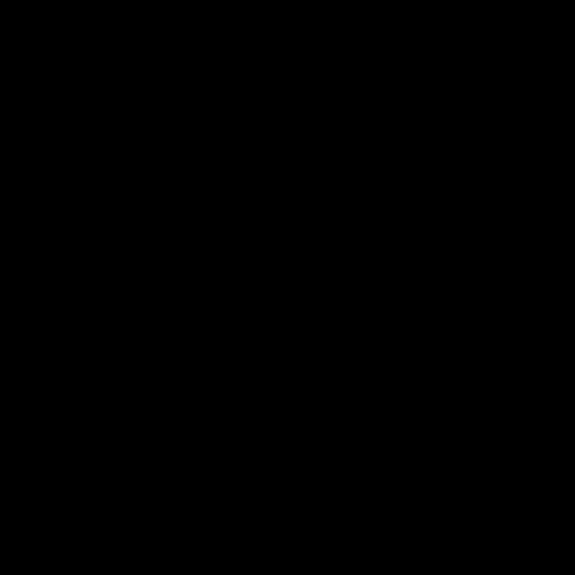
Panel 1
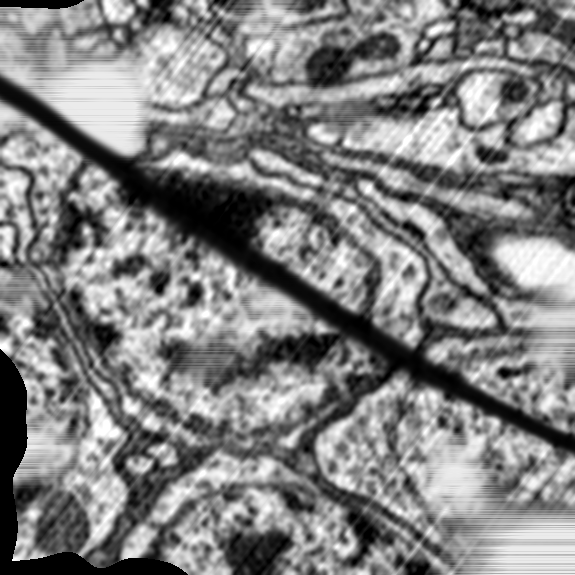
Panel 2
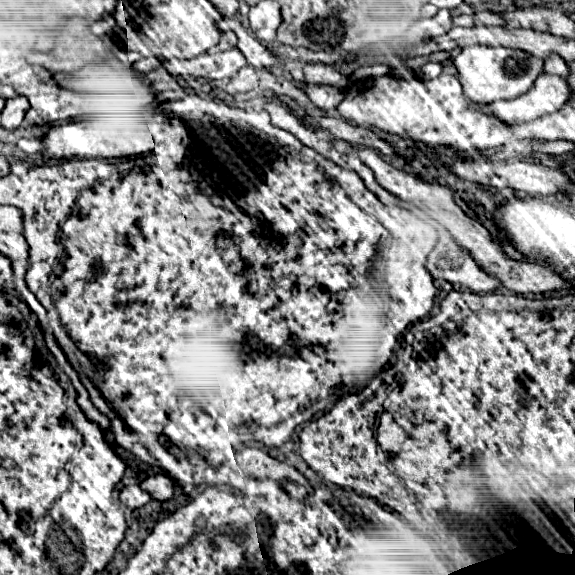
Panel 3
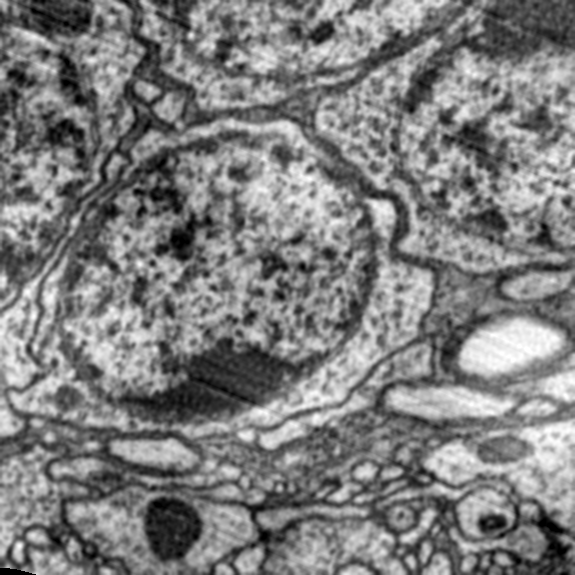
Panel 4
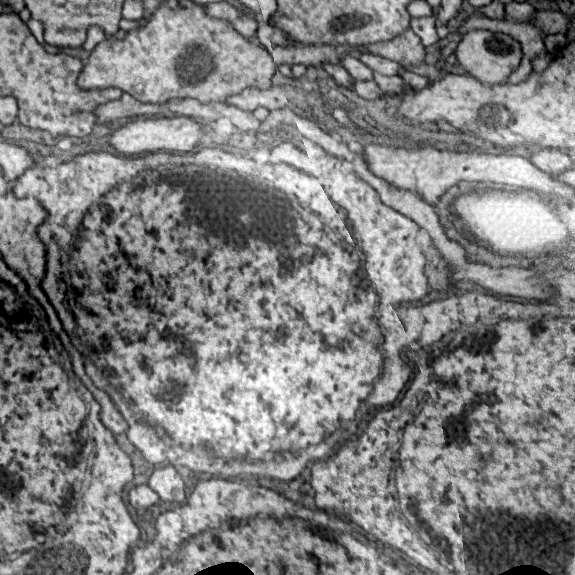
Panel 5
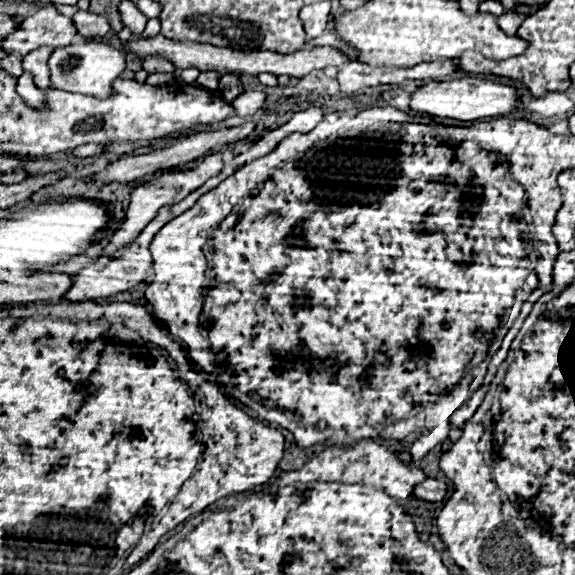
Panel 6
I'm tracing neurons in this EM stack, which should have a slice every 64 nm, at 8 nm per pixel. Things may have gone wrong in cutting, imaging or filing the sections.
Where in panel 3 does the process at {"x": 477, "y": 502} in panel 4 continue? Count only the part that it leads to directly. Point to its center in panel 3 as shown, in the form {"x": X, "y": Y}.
{"x": 488, "y": 74}

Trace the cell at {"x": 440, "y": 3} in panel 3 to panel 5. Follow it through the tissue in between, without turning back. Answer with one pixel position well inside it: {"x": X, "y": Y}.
{"x": 418, "y": 7}

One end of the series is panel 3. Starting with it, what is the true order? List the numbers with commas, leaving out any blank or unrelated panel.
3, 2, 6, 5, 4

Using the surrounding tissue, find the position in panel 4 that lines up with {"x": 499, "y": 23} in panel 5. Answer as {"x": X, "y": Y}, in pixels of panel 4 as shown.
{"x": 491, "y": 543}

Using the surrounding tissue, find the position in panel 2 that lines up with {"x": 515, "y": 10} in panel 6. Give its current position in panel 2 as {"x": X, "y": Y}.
{"x": 55, "y": 47}

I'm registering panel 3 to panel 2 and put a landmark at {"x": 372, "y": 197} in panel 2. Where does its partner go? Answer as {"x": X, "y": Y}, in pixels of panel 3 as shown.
{"x": 372, "y": 168}

